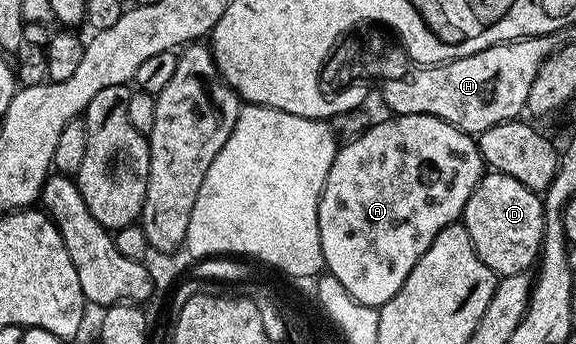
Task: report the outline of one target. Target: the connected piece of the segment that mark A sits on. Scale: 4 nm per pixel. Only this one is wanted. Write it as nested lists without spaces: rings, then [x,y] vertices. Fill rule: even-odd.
[[[396,114],[387,116],[384,122],[372,121],[371,127],[365,133],[344,141],[336,149],[335,159],[329,168],[329,176],[325,180],[325,188],[319,197],[319,235],[321,236],[321,252],[326,273],[341,280],[345,292],[349,292],[349,296],[353,296],[353,300],[376,308],[384,306],[389,300],[393,300],[393,296],[397,296],[397,292],[401,292],[401,284],[405,284],[405,276],[409,276],[409,272],[413,272],[413,264],[417,264],[417,260],[421,260],[421,256],[425,256],[429,244],[433,244],[433,240],[437,240],[437,232],[441,232],[441,228],[462,219],[465,204],[469,200],[473,188],[477,188],[484,173],[485,163],[479,151],[478,141],[472,135],[466,134],[464,130],[458,130],[456,126],[437,116]]]

